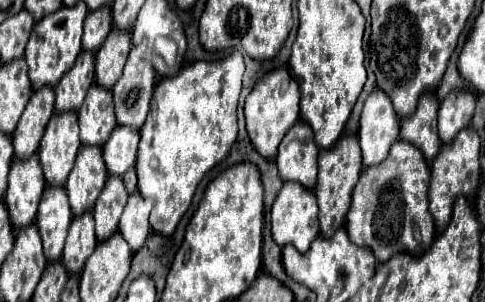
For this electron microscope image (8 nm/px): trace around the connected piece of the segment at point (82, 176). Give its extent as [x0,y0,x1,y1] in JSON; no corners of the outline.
[69,146,107,214]

